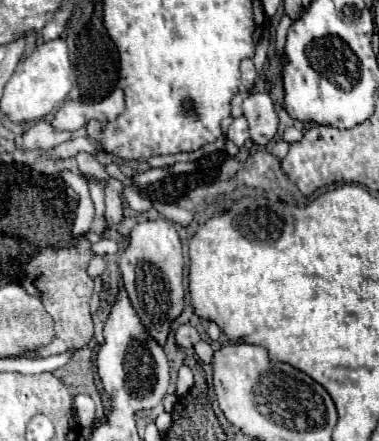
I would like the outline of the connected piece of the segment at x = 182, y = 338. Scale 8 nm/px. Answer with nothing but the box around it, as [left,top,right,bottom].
[175,326,201,348]

